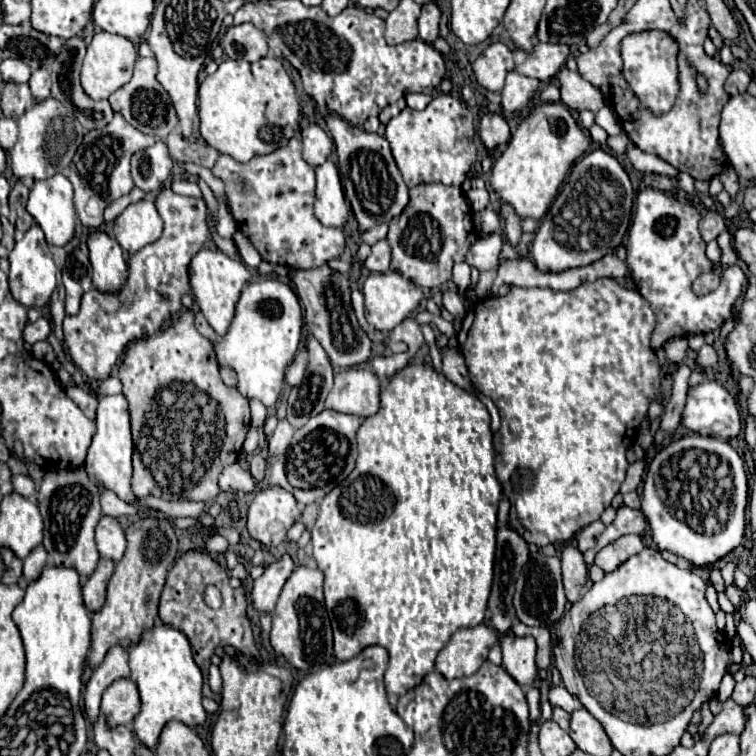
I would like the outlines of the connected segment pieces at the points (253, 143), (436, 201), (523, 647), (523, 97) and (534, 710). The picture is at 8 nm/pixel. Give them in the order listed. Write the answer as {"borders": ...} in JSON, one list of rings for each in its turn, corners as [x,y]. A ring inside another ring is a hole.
{"borders":[[[[269,56],[253,64],[245,60],[221,62],[217,72],[201,82],[197,110],[205,142],[237,162],[249,162],[257,154],[271,154],[299,130],[299,98],[291,76],[277,58]]],[[[421,184],[409,190],[409,204],[399,218],[389,222],[387,242],[393,250],[391,268],[421,288],[437,288],[451,280],[453,264],[465,260],[475,240],[477,230],[463,190],[445,184]]],[[[509,634],[501,638],[501,650],[503,668],[507,670],[507,674],[521,686],[533,684],[537,676],[533,638],[517,638],[515,634]]],[[[519,72],[507,74],[507,84],[503,88],[503,110],[507,112],[521,112],[529,106],[535,92],[539,90],[539,82],[535,78],[523,76]]],[[[531,686],[526,693],[526,698],[529,706],[530,721],[538,722],[541,719],[540,711],[540,691]]]]}

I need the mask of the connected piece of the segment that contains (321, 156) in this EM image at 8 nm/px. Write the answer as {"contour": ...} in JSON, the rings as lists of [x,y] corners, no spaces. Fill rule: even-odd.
{"contour":[[[309,124],[307,128],[303,128],[303,158],[311,166],[319,166],[321,162],[325,162],[331,146],[331,138],[317,124]]]}

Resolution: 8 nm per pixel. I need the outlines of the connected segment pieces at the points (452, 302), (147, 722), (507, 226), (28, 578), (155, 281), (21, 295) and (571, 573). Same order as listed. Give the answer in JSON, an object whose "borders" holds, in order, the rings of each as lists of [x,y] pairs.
{"borders":[[[[445,290],[445,292],[443,292],[443,304],[445,304],[445,308],[447,308],[447,310],[453,315],[453,318],[455,318],[453,324],[456,333],[458,333],[461,329],[463,316],[465,316],[465,312],[467,312],[463,300],[459,298],[457,292],[453,292],[453,290]]],[[[161,622],[151,630],[145,630],[141,640],[129,650],[129,666],[131,678],[137,682],[141,694],[141,710],[133,720],[133,730],[139,742],[149,750],[157,746],[163,726],[171,720],[179,720],[191,728],[205,722],[207,712],[201,706],[203,676],[191,656],[189,640],[181,630]]],[[[501,204],[501,222],[503,222],[503,230],[505,230],[505,238],[511,246],[515,246],[521,238],[521,218],[517,218],[515,210],[509,204]]],[[[39,544],[37,548],[31,550],[31,554],[23,560],[23,582],[25,584],[31,584],[35,582],[39,576],[41,576],[41,570],[47,566],[47,554],[45,554],[45,548],[43,544]]],[[[161,190],[155,206],[165,222],[163,236],[129,256],[129,278],[121,294],[101,294],[99,290],[89,290],[81,298],[79,314],[65,316],[63,320],[65,348],[73,364],[87,378],[105,380],[129,342],[143,336],[153,336],[165,326],[165,322],[171,320],[173,314],[183,308],[181,296],[191,292],[189,262],[193,254],[201,248],[215,248],[207,228],[207,206],[203,200],[179,196],[173,190]]],[[[33,224],[25,232],[25,236],[19,242],[15,242],[15,248],[9,254],[9,262],[11,262],[9,284],[11,284],[13,298],[27,308],[43,308],[57,286],[57,268],[53,264],[53,256],[47,248],[47,242],[39,224]]],[[[567,546],[561,552],[563,562],[563,586],[569,602],[577,602],[581,598],[581,588],[587,582],[587,564],[583,562],[583,554],[575,546]]]]}

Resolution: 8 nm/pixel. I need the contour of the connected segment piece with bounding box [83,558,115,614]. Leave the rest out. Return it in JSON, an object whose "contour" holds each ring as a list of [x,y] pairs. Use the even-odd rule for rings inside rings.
{"contour":[[[101,558],[93,576],[89,580],[85,580],[85,584],[83,584],[83,602],[91,614],[101,610],[101,606],[105,604],[105,588],[113,574],[113,568],[115,568],[115,562]]]}

